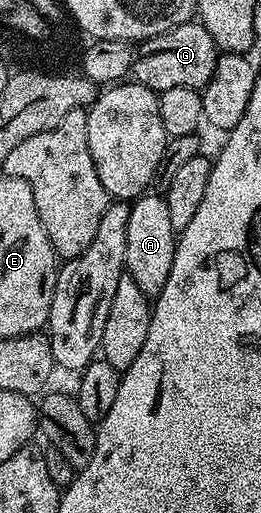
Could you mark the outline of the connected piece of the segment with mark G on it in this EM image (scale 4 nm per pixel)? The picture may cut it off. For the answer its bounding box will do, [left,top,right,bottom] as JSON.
[132,20,219,91]

